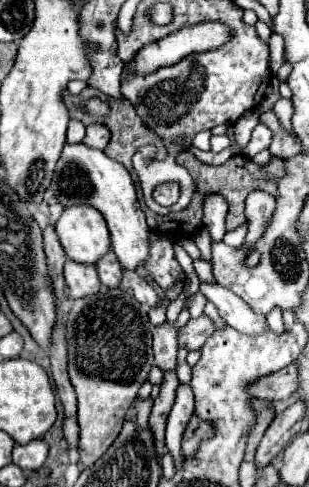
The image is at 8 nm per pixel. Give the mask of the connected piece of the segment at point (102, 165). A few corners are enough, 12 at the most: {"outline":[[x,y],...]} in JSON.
{"outline":[[65,144],[53,192],[97,208],[121,270],[143,270],[151,230],[125,166]]}

